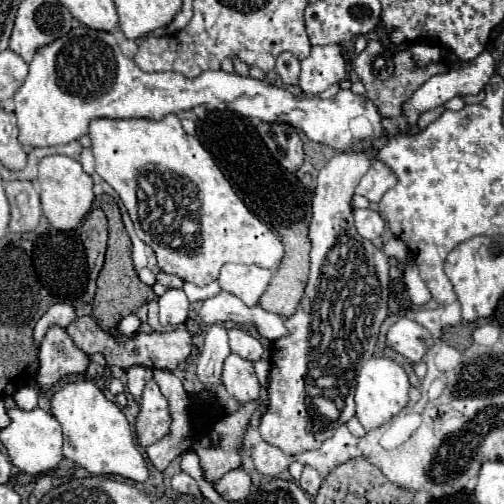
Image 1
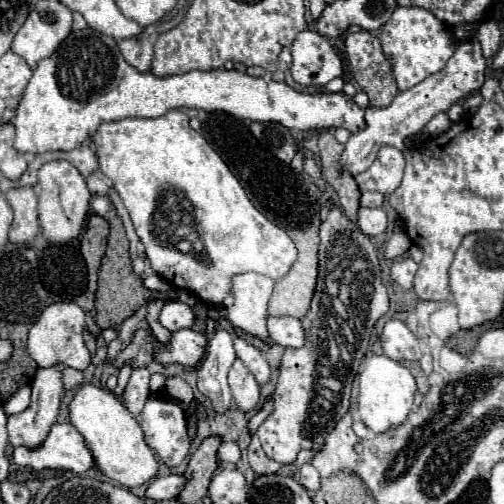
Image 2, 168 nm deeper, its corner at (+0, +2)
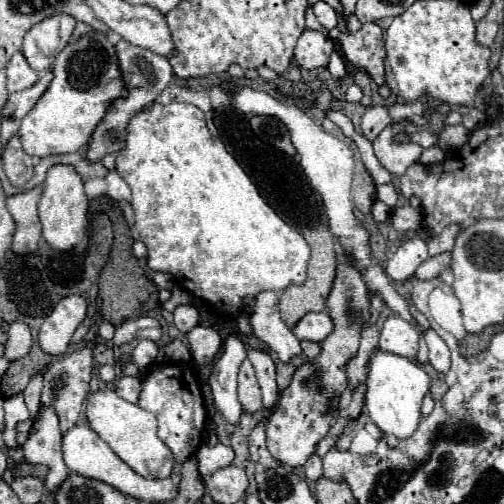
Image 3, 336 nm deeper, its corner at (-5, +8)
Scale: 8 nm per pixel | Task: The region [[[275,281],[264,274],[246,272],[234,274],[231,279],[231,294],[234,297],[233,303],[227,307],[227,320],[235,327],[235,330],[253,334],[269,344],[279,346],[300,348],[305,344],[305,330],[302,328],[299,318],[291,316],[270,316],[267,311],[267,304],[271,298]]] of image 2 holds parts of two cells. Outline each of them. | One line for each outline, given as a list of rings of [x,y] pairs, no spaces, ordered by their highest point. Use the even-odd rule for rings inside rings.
[[[246,272],[234,274],[231,279],[233,303],[227,307],[227,320],[235,330],[253,334],[271,344],[267,332],[267,304],[275,281],[264,274]]]
[[[268,315],[266,326],[271,344],[279,344],[283,348],[300,348],[305,344],[305,330],[302,328],[299,318]]]

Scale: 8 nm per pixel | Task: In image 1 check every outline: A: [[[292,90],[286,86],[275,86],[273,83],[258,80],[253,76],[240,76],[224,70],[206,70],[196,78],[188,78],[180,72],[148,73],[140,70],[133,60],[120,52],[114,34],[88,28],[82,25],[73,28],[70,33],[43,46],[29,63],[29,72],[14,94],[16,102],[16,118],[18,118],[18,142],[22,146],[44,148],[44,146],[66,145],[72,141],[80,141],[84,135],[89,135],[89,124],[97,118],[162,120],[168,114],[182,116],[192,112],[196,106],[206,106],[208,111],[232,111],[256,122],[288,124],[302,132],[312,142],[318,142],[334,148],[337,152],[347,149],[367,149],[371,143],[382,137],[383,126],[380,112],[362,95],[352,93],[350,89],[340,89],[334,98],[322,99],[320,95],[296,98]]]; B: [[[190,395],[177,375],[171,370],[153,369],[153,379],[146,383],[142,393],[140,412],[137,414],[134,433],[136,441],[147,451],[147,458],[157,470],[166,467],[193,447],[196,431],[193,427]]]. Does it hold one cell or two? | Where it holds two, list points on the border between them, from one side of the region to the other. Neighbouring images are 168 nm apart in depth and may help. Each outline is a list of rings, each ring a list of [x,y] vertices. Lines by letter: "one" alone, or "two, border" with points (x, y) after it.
A: one
B: two, border (153, 378), (167, 401), (170, 422), (165, 434), (146, 447)

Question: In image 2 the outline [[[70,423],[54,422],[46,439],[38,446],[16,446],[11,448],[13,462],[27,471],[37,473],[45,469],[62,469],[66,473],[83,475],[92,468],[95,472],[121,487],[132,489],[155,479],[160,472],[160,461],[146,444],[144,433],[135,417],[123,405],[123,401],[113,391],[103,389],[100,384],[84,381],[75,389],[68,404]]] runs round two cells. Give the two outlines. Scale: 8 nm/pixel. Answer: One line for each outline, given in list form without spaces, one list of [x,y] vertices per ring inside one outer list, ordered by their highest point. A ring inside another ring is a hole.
[[[84,381],[75,389],[74,396],[68,404],[68,414],[69,424],[81,434],[93,456],[93,468],[102,478],[132,489],[150,482],[160,474],[160,461],[146,444],[140,425],[113,391],[103,389],[96,382],[94,386]]]
[[[54,422],[46,435],[46,439],[38,446],[28,448],[28,446],[16,446],[11,448],[10,455],[13,457],[13,462],[23,468],[28,468],[27,471],[37,473],[45,469],[62,469],[66,473],[73,472],[75,475],[83,475],[91,470],[94,466],[94,459],[90,450],[86,446],[81,434],[74,429],[72,424],[60,424]]]

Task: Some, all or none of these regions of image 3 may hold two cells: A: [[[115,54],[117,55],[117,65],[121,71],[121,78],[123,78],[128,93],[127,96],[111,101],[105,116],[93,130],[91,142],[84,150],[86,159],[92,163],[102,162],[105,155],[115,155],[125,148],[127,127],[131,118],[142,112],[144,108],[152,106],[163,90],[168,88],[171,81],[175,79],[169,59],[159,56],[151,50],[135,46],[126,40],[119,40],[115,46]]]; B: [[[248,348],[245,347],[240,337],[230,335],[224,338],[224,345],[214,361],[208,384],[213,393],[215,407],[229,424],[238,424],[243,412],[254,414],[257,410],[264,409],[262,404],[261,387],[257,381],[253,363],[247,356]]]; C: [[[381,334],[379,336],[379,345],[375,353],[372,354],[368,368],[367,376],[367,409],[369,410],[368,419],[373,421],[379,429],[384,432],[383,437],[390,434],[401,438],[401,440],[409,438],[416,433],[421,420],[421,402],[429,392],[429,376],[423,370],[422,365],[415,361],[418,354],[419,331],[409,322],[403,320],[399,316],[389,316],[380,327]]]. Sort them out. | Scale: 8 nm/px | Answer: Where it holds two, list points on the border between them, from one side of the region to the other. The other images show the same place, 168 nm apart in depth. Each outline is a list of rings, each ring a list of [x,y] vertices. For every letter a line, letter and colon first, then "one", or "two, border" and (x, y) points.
A: one
B: two, border (247, 359), (240, 364), (237, 372), (237, 399), (244, 410)
C: two, border (378, 349), (397, 353), (414, 360)

